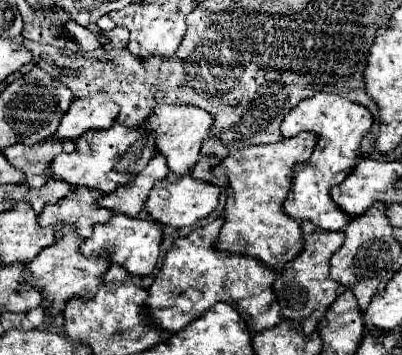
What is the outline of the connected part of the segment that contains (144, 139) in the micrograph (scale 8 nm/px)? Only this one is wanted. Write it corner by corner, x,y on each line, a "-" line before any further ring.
115,120
107,130
87,130
81,138
77,138
77,150
73,154
59,154
53,160
49,176
65,180
71,186
89,186
109,194
119,186
133,182
133,178
149,164
155,154
155,136
147,130
145,124
127,128

